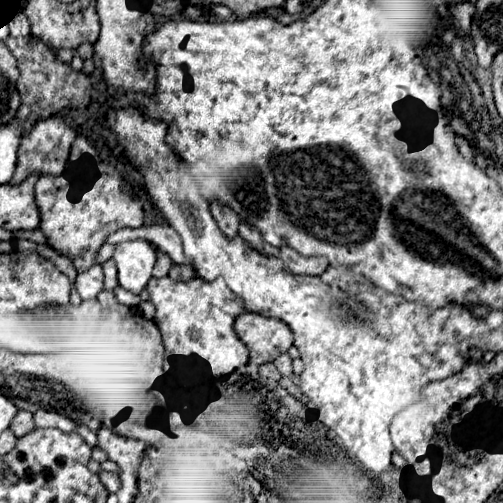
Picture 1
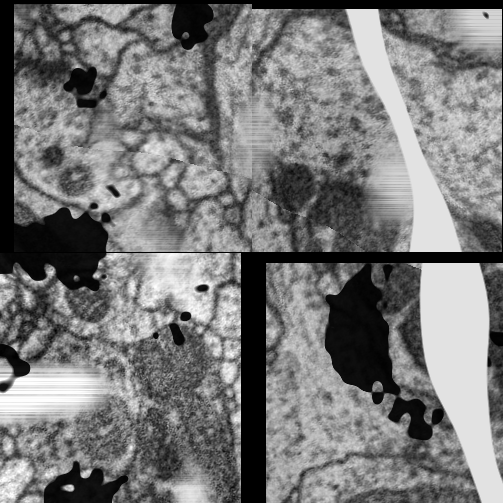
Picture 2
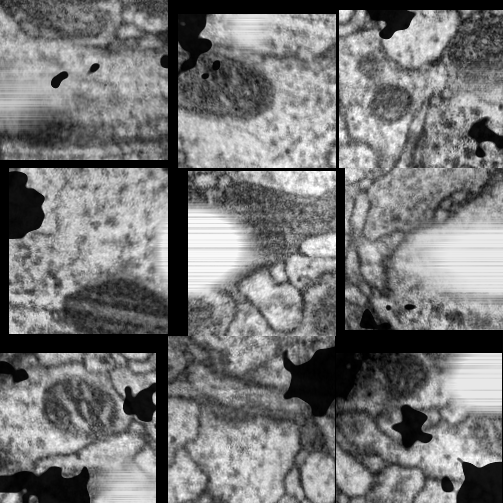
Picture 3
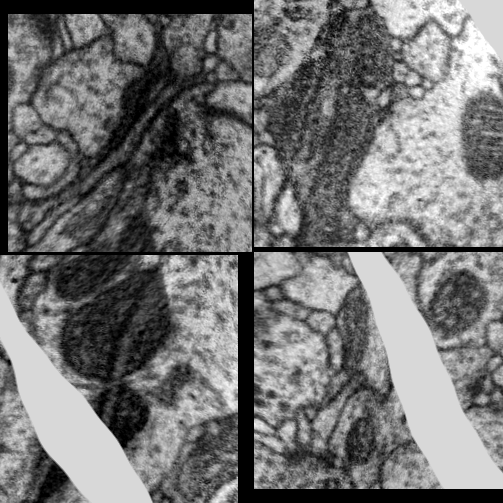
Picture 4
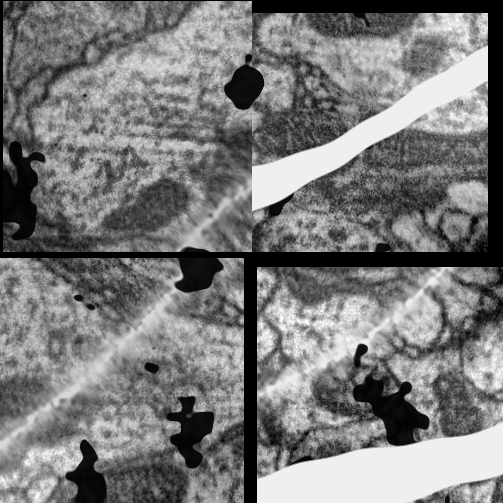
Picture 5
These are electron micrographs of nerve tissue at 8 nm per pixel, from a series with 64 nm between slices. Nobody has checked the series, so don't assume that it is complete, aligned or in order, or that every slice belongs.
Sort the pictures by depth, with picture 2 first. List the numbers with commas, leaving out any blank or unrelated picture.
2, 1, 4, 3, 5

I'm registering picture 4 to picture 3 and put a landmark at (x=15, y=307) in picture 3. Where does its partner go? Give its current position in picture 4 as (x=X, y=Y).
(x=190, y=229)

